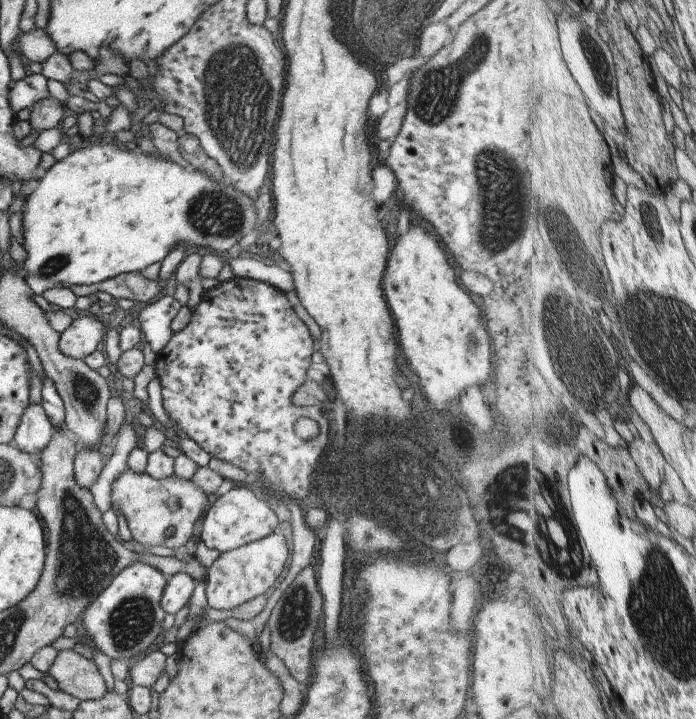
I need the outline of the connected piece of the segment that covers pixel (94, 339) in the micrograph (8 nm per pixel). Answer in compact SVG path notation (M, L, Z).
M94 316L72 319L69 326L59 334L57 348L73 360L84 360L95 350L105 334L103 324Z

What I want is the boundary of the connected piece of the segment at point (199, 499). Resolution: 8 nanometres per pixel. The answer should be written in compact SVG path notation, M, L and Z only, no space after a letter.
M125 468L111 482L110 504L115 514L123 514L133 543L143 550L153 546L172 549L183 546L187 540L193 539L197 518L208 510L207 494L203 494L193 482L173 474L156 479L146 472L135 474L131 468Z

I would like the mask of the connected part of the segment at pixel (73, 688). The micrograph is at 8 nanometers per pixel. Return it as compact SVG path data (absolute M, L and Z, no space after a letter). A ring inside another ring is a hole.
M71 649L57 652L50 674L57 683L58 690L77 700L97 700L105 694L105 684L95 664Z

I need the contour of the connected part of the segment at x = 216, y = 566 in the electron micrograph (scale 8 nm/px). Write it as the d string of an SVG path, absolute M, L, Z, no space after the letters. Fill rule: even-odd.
M278 531L254 540L249 544L238 546L233 550L220 553L208 567L205 579L205 596L209 607L215 610L233 610L243 602L251 600L269 590L275 578L281 574L289 558L287 544Z

